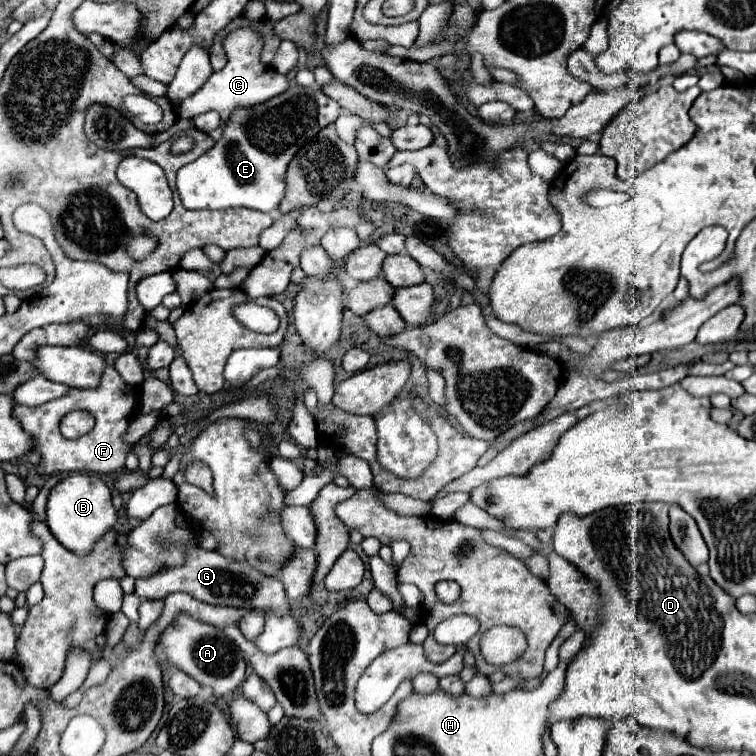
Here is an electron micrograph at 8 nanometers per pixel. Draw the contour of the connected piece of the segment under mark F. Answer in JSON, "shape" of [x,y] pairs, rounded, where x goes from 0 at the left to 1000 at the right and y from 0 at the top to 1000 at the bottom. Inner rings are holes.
{"shape":[[[140,483],[132,509],[124,515],[93,515],[87,522],[50,538],[21,536],[16,541],[16,549],[26,557],[29,567],[42,575],[42,594],[53,599],[53,612],[48,615],[48,623],[53,628],[77,628],[93,623],[140,628],[140,626],[164,623],[167,602],[175,594],[175,589],[164,583],[164,575],[172,565],[172,557],[180,552],[180,541],[185,536],[185,525],[172,525],[172,520],[177,520],[177,512],[169,509],[148,483]],[[101,541],[111,541],[122,546],[127,562],[111,578],[90,583],[79,575],[77,562],[87,546]]]}

